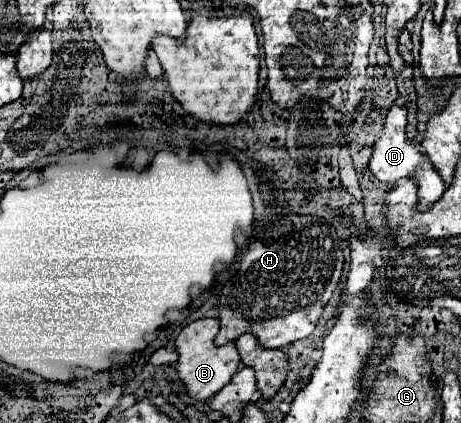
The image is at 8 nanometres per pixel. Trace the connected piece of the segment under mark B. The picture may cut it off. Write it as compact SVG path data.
M200 318L200 320L188 324L176 338L176 344L174 344L176 352L178 352L176 372L178 372L178 378L184 382L190 398L194 398L194 400L212 398L238 372L240 354L238 354L234 342L228 342L228 344L216 348L214 346L216 334L218 334L218 320L216 318Z

